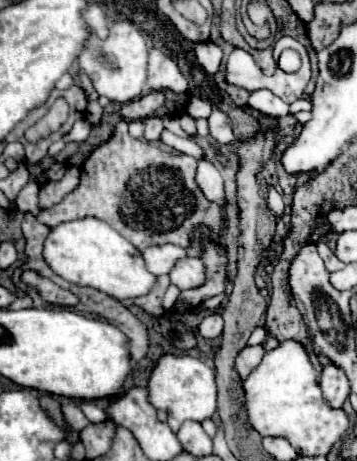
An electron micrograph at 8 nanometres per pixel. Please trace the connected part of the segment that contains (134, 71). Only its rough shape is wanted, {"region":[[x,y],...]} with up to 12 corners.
{"region":[[131,22],[95,34],[79,66],[101,96],[131,102],[147,80],[149,44]]}

